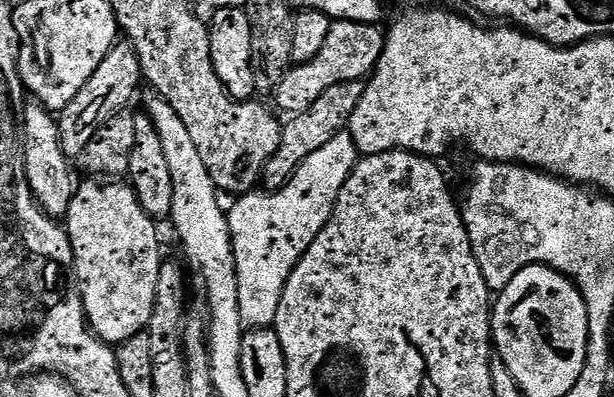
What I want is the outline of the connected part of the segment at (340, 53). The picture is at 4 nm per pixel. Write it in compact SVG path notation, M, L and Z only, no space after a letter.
M359 22L331 23L331 30L326 36L326 42L322 50L308 63L293 65L286 72L282 84L274 91L276 102L285 110L285 115L295 116L306 112L326 88L334 88L334 84L343 82L358 82L367 79L375 70L378 60L384 51L385 35L376 31L377 27L372 24L363 28Z

